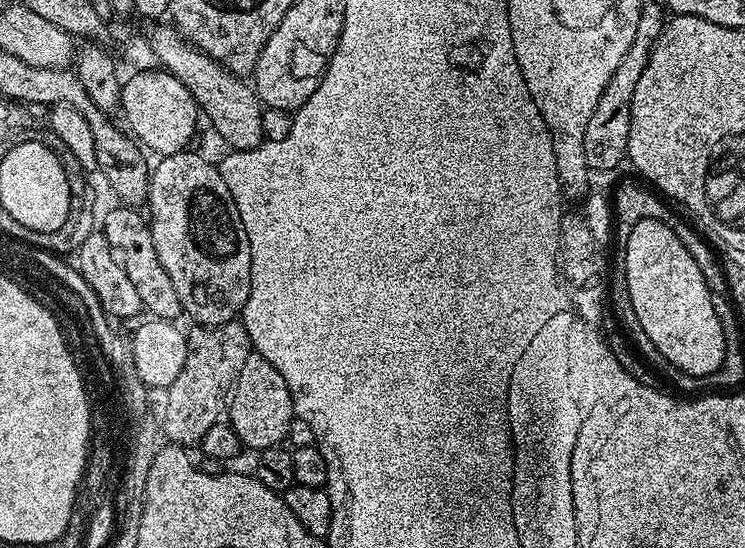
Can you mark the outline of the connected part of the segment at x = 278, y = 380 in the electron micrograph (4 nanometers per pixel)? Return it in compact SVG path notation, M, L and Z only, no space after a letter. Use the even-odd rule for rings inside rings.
M254 350L249 352L246 362L242 362L242 370L238 370L226 408L226 419L234 426L234 434L238 434L241 445L251 450L283 445L289 439L293 417L292 395L290 386L286 386L286 378L282 378L262 354Z

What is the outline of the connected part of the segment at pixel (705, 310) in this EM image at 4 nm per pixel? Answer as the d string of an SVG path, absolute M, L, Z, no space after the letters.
M642 218L630 238L626 238L626 250L622 261L624 284L628 287L628 300L632 303L632 312L636 315L636 324L644 331L644 336L656 347L656 352L668 364L673 364L680 372L688 376L711 378L719 370L726 354L726 338L722 334L722 322L714 311L712 292L698 270L698 262L690 258L690 250L682 246L682 238L666 226L666 222L654 218Z

